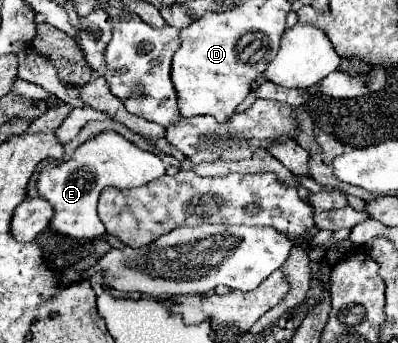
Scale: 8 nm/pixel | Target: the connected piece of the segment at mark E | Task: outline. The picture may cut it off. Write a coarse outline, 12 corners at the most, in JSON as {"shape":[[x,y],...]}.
{"shape":[[116,131],[38,177],[50,229],[100,237],[104,187],[162,177],[162,159]]}

